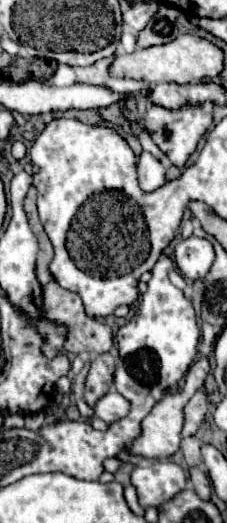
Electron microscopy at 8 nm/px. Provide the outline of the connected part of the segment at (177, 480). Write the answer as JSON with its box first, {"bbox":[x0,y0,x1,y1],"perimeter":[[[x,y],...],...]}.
{"bbox":[130,461,186,507],"perimeter":[[[158,461],[150,467],[136,467],[130,475],[130,483],[142,507],[158,507],[186,489],[186,473],[172,461]]]}

